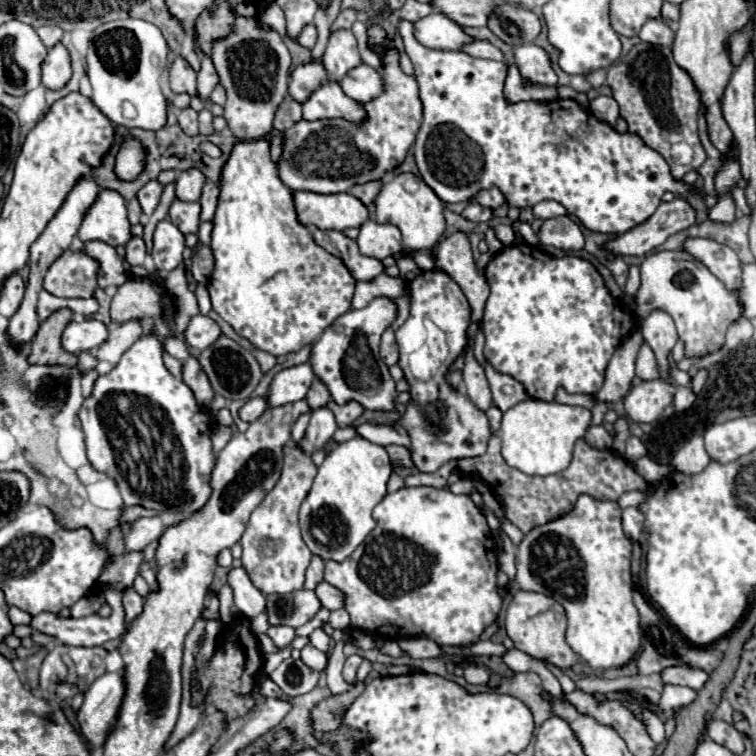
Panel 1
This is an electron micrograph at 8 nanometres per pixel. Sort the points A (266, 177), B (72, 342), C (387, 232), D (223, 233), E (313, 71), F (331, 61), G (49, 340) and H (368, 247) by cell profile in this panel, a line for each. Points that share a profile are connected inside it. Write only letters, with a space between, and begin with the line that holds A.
A D
B
C H
E
F
G

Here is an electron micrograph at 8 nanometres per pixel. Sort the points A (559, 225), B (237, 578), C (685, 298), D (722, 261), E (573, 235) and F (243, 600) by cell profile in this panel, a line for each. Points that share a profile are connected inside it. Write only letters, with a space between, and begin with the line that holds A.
A E
B F
C
D

